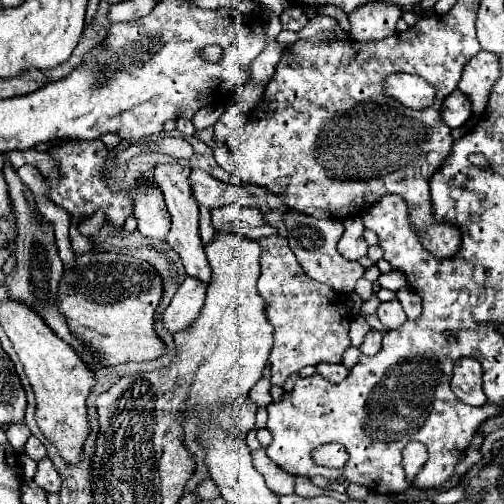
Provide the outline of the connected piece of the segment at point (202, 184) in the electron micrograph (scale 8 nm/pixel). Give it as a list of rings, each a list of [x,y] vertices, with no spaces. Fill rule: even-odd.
[[[193,168],[189,180],[191,180],[191,192],[195,192],[195,202],[199,206],[219,208],[219,206],[227,206],[233,202],[243,204],[243,206],[257,204],[257,198],[253,194],[249,194],[245,188],[219,182],[203,170]]]

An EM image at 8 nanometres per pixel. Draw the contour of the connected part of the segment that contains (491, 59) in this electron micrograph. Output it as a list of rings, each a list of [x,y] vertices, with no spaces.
[[[481,50],[471,62],[467,62],[467,68],[463,70],[457,90],[467,94],[475,116],[481,116],[485,112],[485,104],[487,104],[491,86],[495,84],[499,74],[501,74],[499,58],[491,52]]]

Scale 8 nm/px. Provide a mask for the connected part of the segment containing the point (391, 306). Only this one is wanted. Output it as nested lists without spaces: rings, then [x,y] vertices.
[[[391,300],[391,302],[381,302],[381,306],[377,308],[377,316],[383,324],[385,330],[393,330],[393,328],[399,328],[405,320],[407,320],[407,314],[401,306],[399,300]]]

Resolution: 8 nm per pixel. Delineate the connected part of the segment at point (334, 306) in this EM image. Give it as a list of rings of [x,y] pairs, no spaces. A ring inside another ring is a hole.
[[[273,234],[257,242],[261,246],[261,276],[257,280],[257,290],[265,300],[265,316],[275,328],[269,356],[271,384],[283,386],[287,376],[299,372],[305,366],[315,366],[319,362],[339,364],[341,354],[351,346],[345,308],[347,296],[307,278],[285,238]]]

